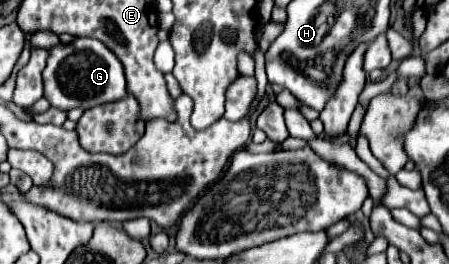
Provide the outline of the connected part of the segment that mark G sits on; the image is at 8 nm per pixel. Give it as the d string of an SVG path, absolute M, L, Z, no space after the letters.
M74 38L70 44L56 44L48 48L44 68L44 98L54 108L94 108L98 104L116 102L126 96L126 78L120 60L98 40Z

